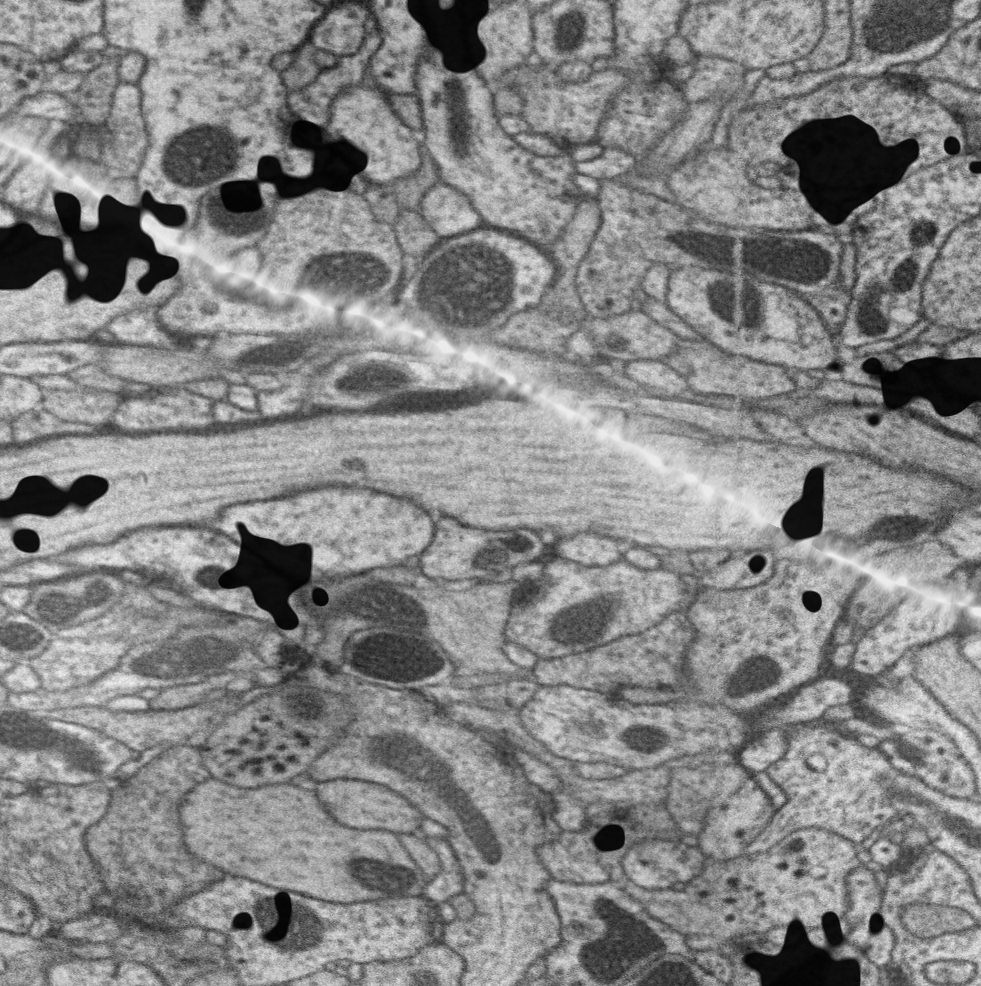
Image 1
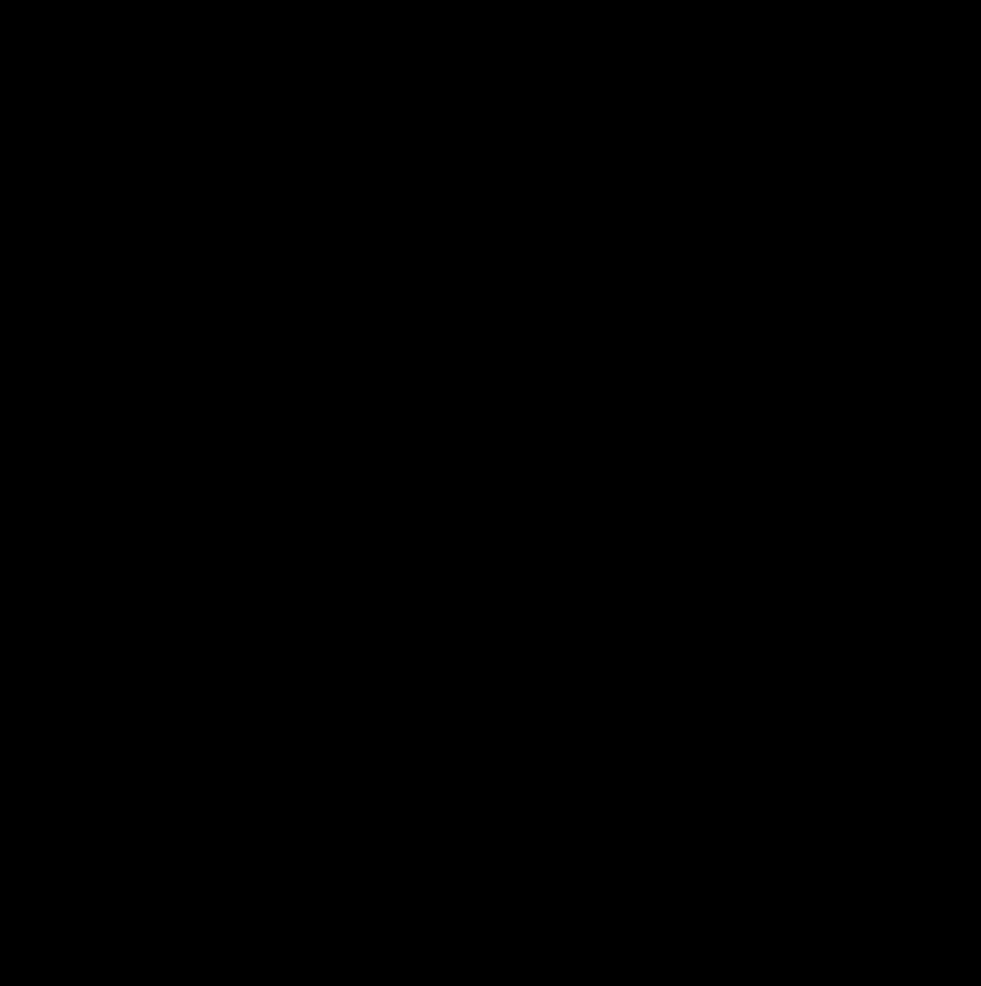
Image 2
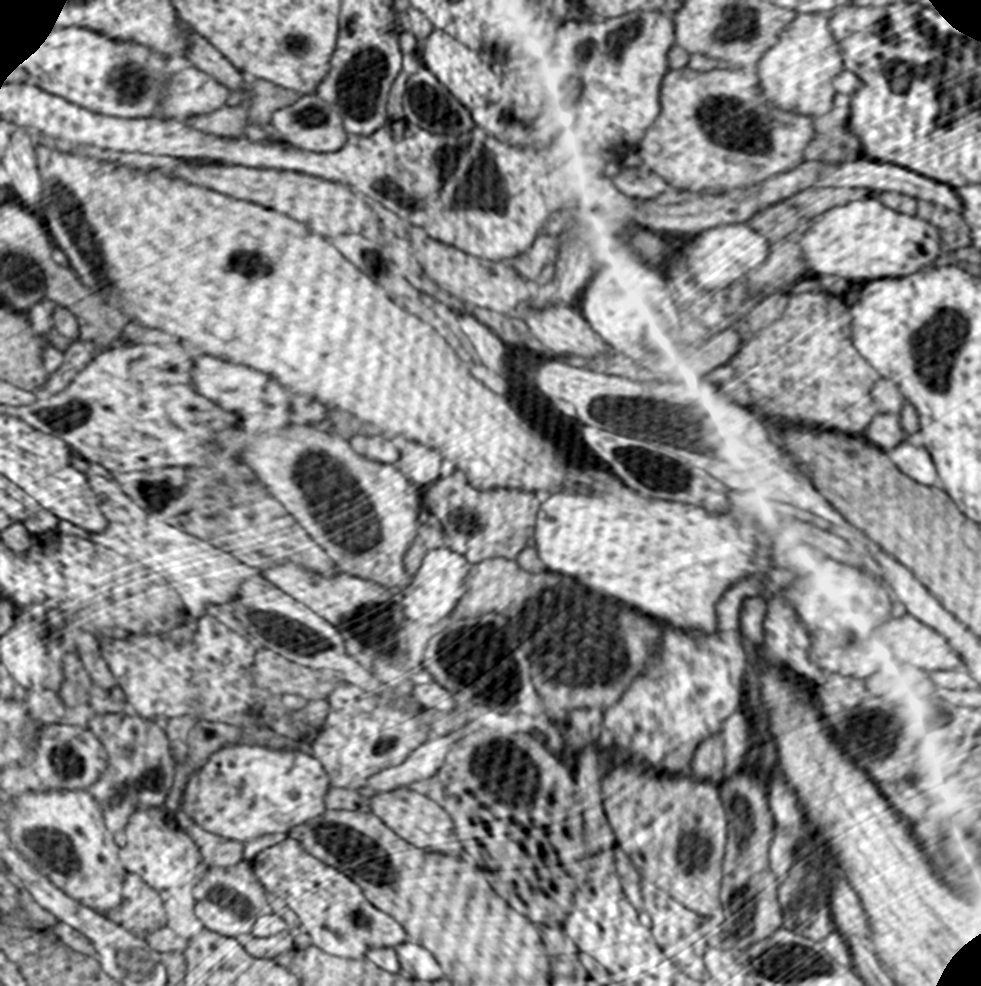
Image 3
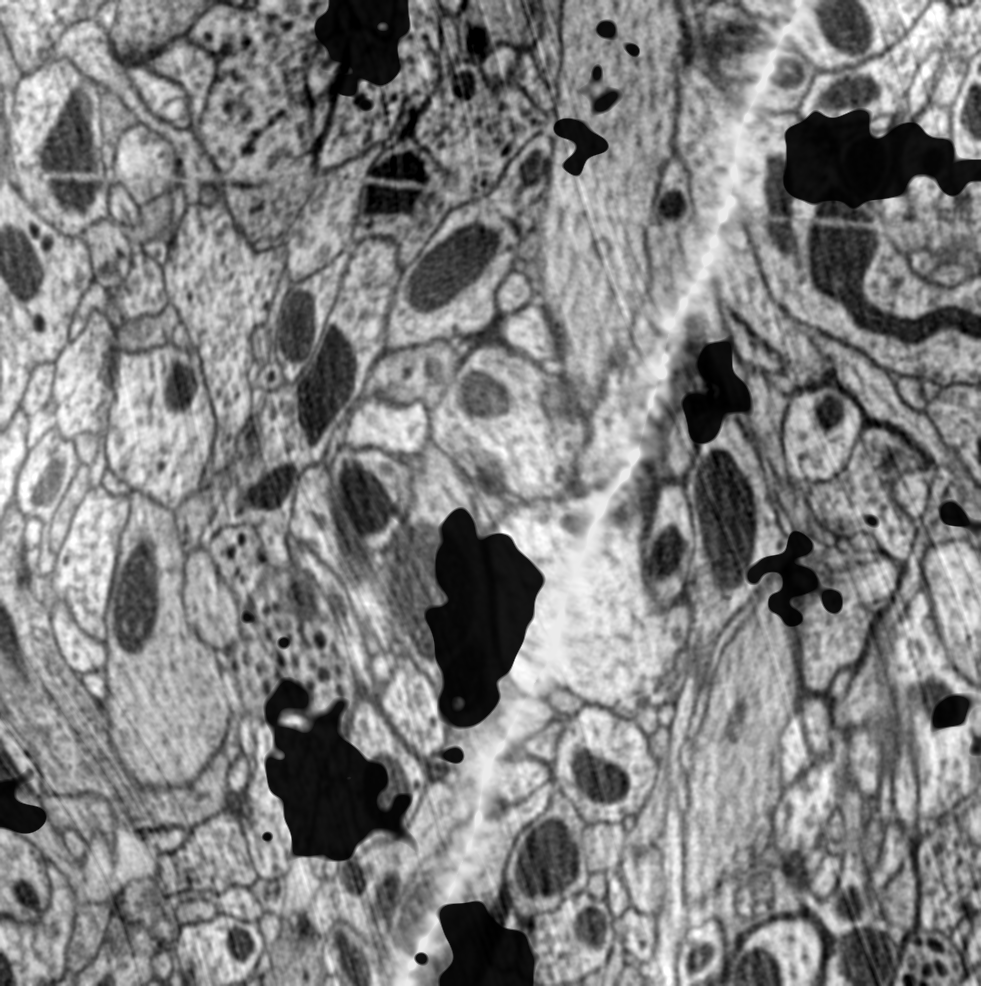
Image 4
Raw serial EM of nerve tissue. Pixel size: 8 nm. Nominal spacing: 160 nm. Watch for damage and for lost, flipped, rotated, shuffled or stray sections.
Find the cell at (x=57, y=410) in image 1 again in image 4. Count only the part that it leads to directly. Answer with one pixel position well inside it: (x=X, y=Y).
(x=602, y=842)

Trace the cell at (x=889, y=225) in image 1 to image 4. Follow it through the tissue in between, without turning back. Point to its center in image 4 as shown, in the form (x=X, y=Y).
(x=856, y=95)

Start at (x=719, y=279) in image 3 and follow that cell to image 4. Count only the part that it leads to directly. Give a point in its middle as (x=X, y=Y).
(x=910, y=489)

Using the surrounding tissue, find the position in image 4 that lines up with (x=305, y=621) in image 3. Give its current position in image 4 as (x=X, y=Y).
(x=317, y=314)

